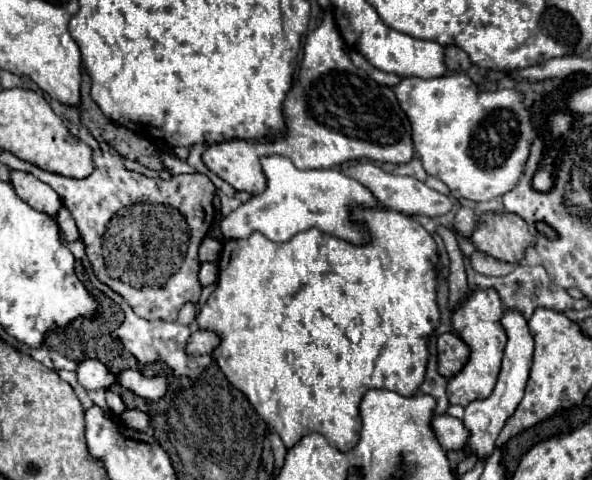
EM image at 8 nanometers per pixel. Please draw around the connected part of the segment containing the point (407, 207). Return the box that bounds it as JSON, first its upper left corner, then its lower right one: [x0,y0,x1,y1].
[343,162,453,216]

